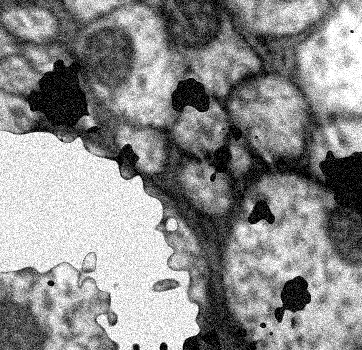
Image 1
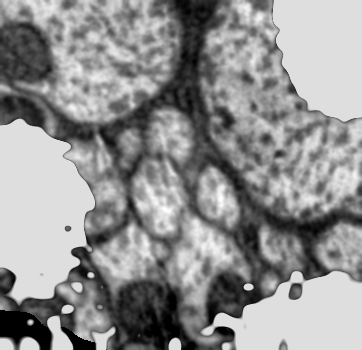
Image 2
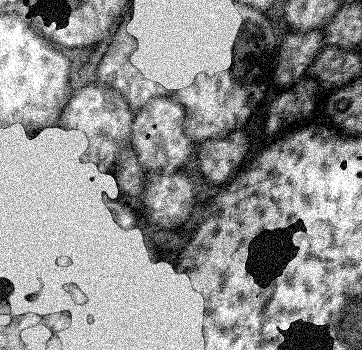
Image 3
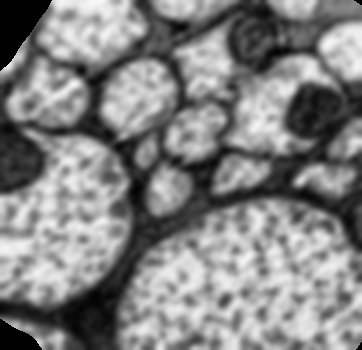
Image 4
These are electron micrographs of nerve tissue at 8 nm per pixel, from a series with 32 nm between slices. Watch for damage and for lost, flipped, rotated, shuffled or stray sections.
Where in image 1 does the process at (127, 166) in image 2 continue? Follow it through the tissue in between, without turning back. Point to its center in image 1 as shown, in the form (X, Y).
(239, 158)

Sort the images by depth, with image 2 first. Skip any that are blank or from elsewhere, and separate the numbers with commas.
2, 1, 3, 4

